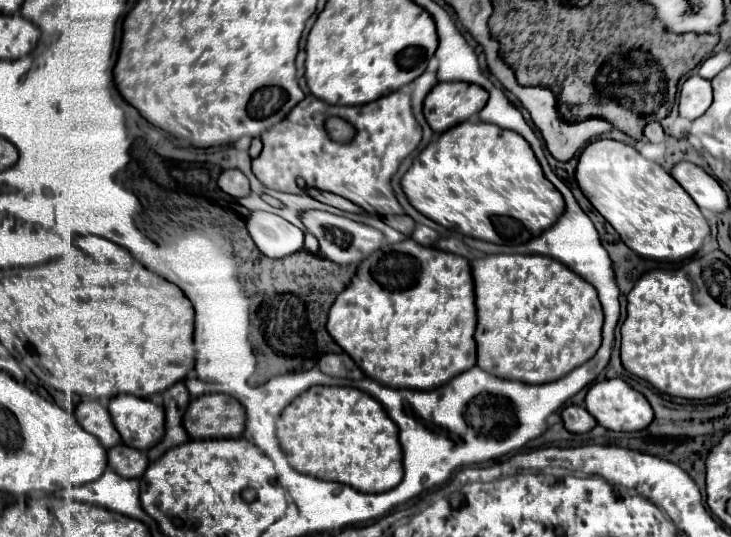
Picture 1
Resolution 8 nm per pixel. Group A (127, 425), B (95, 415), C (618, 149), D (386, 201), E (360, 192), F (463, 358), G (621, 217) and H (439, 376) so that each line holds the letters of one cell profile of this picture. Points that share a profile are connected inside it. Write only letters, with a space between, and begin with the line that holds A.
A
B
C G
D E
F H

